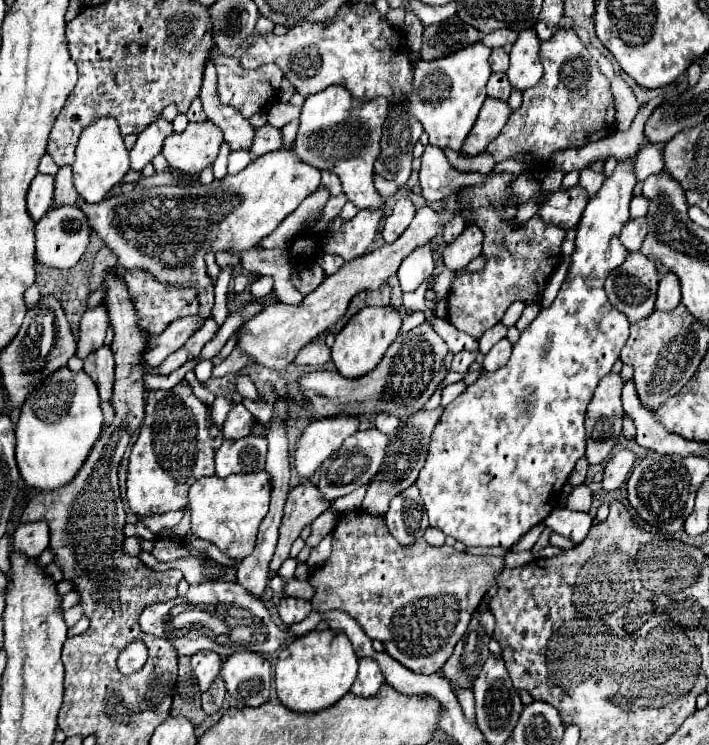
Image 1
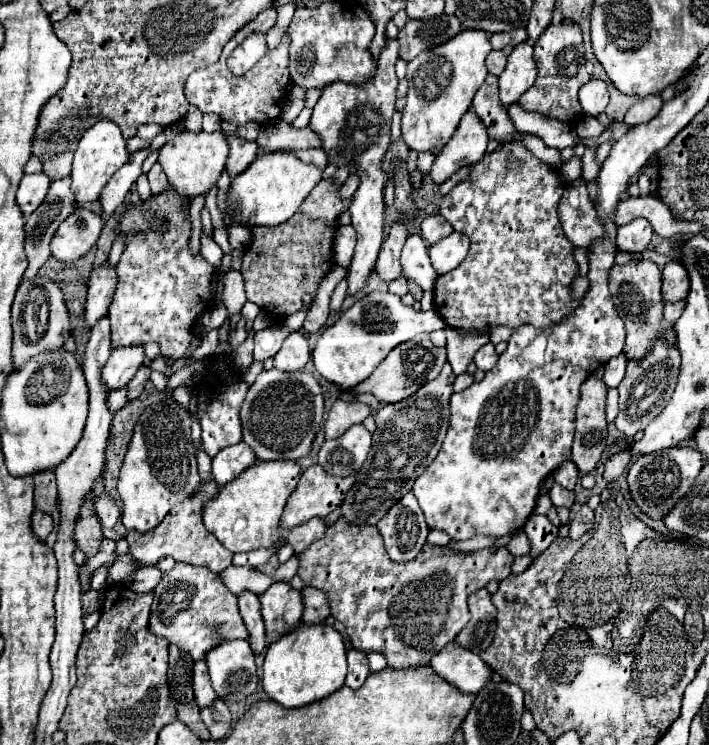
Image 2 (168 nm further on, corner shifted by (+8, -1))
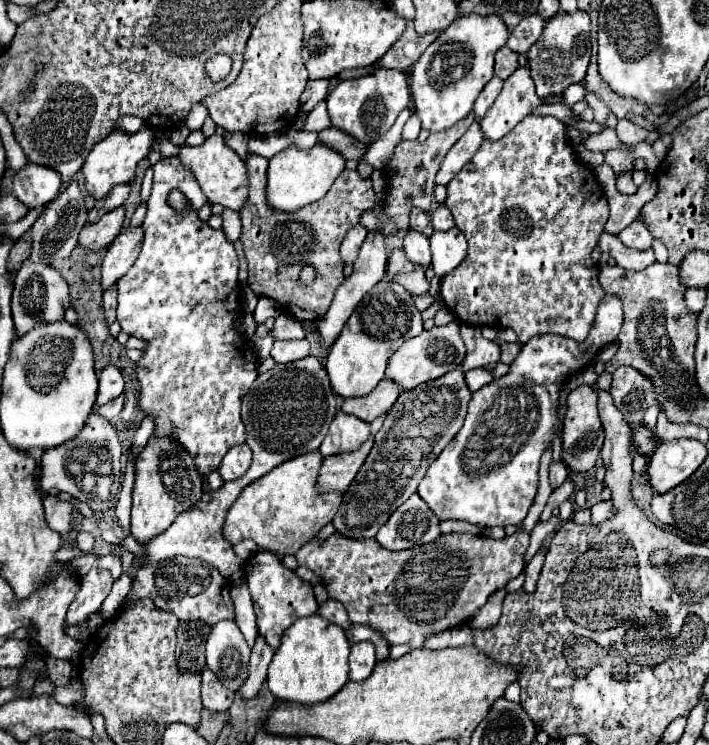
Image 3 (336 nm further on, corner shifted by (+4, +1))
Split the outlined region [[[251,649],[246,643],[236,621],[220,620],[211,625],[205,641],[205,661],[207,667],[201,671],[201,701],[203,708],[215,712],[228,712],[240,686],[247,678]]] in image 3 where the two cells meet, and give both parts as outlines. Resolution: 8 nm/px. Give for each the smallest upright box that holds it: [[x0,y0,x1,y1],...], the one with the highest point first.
[[205,619,251,692],[201,668,236,712]]

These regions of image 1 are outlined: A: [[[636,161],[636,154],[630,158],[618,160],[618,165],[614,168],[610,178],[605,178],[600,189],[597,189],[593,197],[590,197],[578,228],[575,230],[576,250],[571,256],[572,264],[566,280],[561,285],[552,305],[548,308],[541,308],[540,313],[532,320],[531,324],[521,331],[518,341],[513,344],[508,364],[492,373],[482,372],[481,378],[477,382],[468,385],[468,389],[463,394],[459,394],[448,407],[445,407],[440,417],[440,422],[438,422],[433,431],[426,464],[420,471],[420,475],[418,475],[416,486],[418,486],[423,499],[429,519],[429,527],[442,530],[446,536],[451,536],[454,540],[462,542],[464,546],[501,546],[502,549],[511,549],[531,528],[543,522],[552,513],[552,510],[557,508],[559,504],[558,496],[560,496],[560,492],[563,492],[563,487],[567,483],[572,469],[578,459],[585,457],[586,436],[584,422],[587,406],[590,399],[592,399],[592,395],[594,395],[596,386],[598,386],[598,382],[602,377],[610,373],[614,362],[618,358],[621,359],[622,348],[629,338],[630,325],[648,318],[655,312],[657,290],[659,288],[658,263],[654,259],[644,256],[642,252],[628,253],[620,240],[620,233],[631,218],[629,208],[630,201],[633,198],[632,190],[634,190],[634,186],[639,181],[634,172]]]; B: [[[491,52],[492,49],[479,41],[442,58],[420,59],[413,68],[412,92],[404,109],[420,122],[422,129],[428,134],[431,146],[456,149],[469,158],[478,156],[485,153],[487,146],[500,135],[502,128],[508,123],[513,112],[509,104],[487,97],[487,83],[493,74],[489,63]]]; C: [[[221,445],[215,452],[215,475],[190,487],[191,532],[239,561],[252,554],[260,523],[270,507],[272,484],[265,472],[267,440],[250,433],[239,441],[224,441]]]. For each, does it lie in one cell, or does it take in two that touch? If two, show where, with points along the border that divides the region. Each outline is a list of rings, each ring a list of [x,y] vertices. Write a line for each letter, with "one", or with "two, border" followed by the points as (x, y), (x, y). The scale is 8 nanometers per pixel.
A: two, border (628, 253), (625, 260), (605, 278), (604, 291), (609, 301), (631, 323)
B: two, border (486, 96), (479, 107), (472, 127), (463, 139), (461, 146), (457, 149)
C: two, border (264, 470), (261, 469), (249, 473), (231, 473), (225, 477), (215, 475)

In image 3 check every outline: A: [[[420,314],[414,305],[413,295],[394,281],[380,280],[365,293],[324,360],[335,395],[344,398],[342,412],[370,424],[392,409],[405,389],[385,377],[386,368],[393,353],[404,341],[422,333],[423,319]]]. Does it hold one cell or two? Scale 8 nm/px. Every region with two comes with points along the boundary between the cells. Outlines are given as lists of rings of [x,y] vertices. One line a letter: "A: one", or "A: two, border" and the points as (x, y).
A: two, border (384, 377), (368, 394), (344, 399)

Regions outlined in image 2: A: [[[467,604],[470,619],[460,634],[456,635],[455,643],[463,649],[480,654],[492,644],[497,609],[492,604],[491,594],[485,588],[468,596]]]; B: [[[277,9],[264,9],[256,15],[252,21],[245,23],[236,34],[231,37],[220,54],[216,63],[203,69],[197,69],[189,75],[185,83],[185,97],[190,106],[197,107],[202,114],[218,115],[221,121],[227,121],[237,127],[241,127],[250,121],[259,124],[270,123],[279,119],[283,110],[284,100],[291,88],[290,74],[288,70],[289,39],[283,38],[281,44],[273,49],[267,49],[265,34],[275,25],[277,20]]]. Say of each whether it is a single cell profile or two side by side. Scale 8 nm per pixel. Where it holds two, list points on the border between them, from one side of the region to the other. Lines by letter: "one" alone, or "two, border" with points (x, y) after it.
A: one
B: two, border (265, 33), (250, 33), (227, 55), (225, 65), (233, 74), (242, 74), (268, 49)

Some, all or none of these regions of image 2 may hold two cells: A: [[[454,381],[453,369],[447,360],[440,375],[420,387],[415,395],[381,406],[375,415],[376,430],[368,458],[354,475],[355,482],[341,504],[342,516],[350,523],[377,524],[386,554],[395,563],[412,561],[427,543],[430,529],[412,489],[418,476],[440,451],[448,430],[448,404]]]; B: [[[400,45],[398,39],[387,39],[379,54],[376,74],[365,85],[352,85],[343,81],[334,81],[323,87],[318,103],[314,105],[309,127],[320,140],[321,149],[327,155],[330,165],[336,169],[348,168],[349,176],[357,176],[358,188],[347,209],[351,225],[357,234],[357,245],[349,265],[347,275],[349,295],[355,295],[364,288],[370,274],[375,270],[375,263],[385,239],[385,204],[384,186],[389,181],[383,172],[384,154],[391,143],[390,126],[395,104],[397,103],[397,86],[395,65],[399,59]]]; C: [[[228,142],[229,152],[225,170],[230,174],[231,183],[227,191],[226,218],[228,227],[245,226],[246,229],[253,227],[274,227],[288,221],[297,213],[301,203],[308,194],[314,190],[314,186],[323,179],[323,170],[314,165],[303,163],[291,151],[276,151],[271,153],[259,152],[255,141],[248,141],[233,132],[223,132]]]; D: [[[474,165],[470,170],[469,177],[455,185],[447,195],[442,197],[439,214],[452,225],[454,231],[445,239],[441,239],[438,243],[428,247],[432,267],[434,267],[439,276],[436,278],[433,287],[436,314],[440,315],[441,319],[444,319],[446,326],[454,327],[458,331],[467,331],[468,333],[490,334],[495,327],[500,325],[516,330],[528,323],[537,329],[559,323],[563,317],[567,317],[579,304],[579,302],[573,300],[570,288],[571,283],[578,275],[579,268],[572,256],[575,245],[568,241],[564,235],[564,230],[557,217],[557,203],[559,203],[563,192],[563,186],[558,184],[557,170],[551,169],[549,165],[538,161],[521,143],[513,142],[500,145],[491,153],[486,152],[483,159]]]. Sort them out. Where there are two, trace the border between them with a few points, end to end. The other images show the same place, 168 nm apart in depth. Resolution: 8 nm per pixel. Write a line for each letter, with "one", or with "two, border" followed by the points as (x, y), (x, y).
A: two, border (411, 492), (406, 492), (377, 523)
B: one
C: two, border (259, 152), (244, 170), (231, 178)
D: two, border (454, 230), (467, 236), (470, 241), (469, 249), (466, 256), (453, 269), (438, 275)

